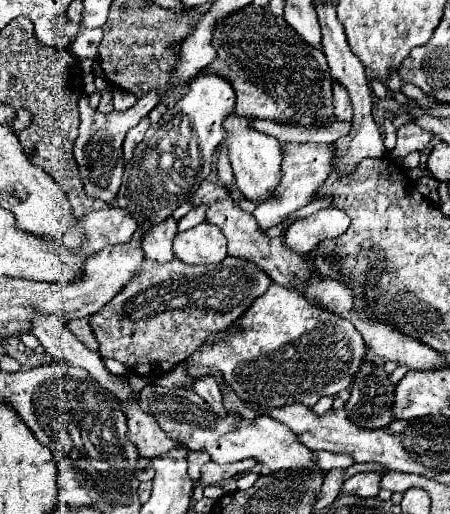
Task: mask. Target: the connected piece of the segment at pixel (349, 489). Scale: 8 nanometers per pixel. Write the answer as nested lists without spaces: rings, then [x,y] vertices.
[[[385,470],[381,472],[363,472],[363,474],[355,474],[353,478],[349,478],[343,484],[341,492],[347,494],[357,494],[361,498],[369,498],[369,496],[377,496],[379,492],[379,480],[385,476]]]

